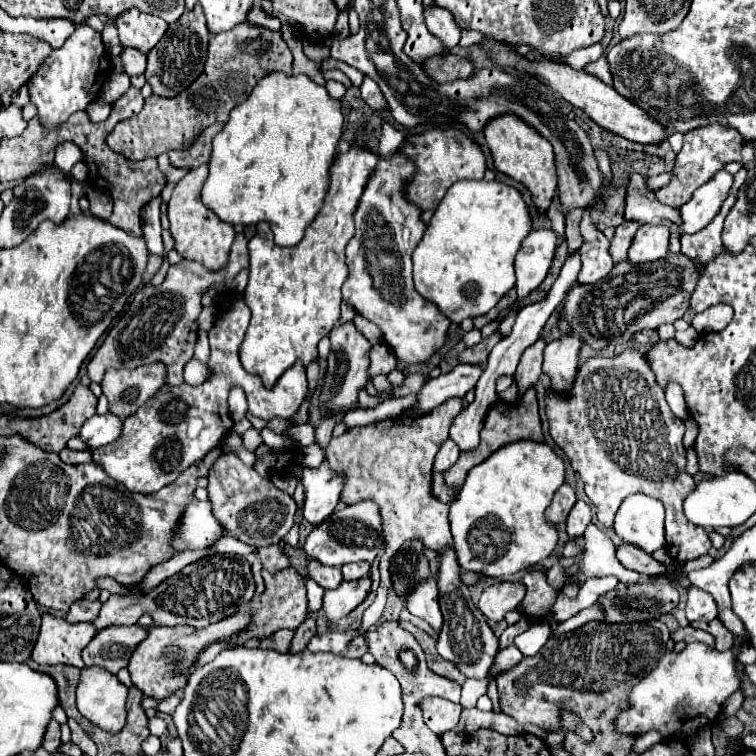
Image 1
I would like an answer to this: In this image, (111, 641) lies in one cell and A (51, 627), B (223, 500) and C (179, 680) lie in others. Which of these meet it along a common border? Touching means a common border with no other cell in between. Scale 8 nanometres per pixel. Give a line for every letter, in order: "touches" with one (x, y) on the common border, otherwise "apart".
A: touches (85, 647)
B: apart
C: touches (137, 645)

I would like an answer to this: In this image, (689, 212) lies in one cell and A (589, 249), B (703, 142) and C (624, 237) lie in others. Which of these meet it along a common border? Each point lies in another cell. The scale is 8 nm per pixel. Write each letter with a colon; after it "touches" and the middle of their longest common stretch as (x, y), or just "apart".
A: apart
B: touches (699, 187)
C: apart

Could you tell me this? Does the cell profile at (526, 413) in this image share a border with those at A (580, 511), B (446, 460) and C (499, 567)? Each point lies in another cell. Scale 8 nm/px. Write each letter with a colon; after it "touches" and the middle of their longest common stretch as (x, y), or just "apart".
A: apart
B: touches (452, 464)
C: touches (496, 452)

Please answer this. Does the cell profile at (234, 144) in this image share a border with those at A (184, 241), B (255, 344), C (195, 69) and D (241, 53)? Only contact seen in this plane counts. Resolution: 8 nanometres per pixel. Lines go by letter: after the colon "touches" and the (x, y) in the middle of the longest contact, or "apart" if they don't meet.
A: touches (206, 206)
B: touches (308, 224)
C: apart
D: touches (252, 90)

